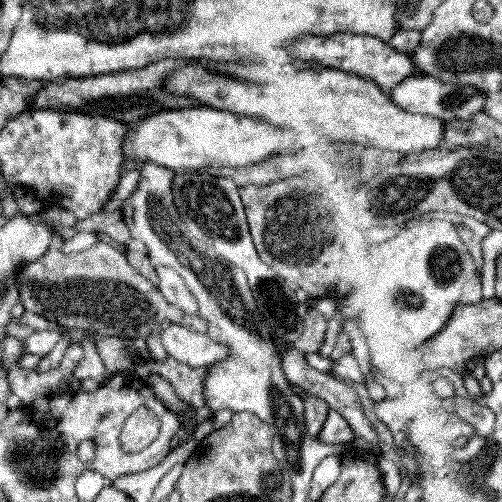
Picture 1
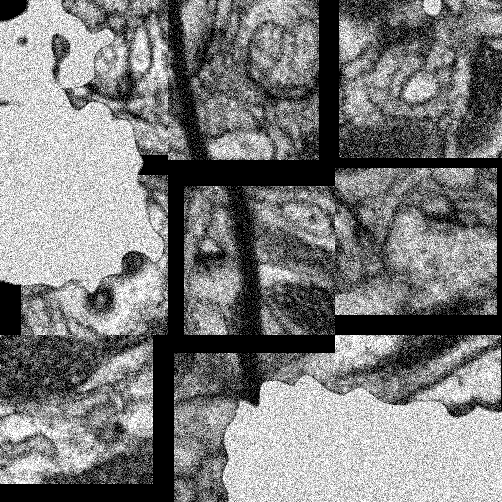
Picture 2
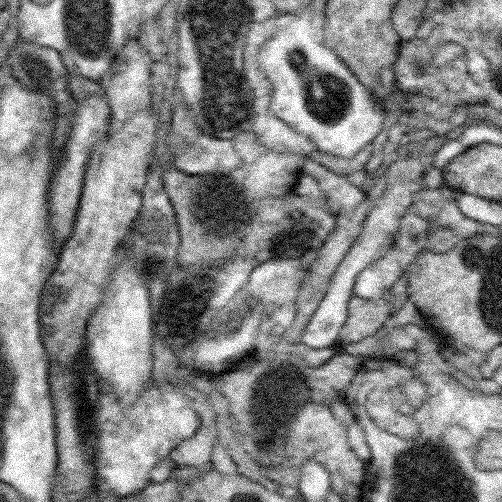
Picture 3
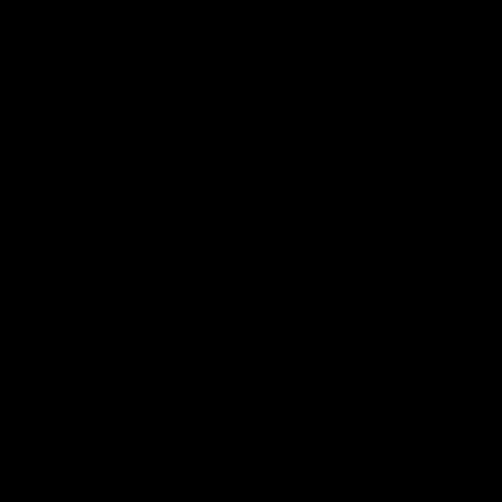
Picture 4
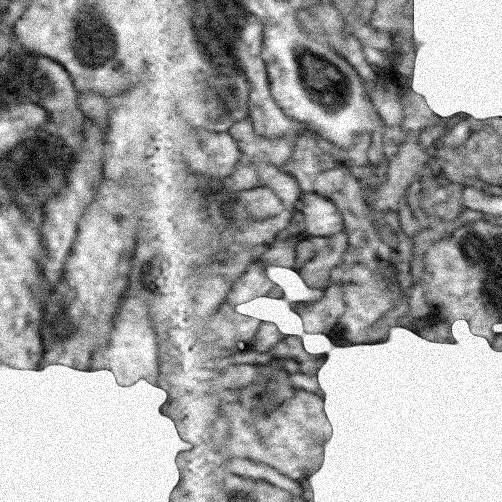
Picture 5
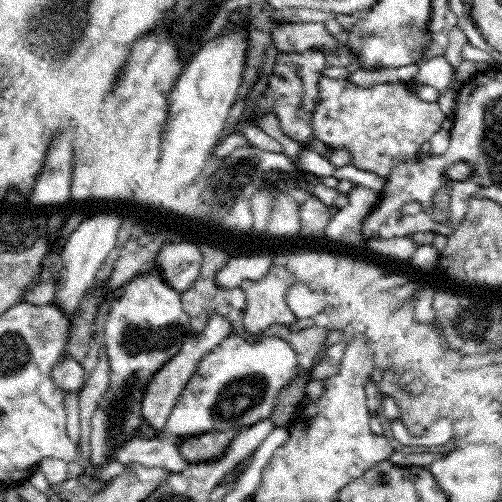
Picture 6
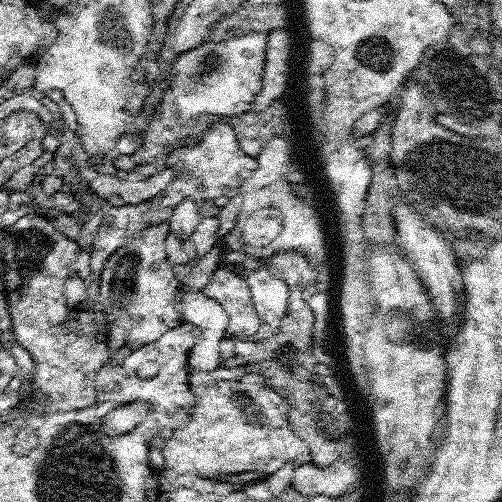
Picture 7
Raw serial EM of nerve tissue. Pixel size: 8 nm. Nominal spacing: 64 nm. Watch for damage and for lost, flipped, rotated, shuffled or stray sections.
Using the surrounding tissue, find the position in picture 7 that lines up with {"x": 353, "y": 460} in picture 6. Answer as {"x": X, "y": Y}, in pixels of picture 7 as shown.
{"x": 68, "y": 59}

